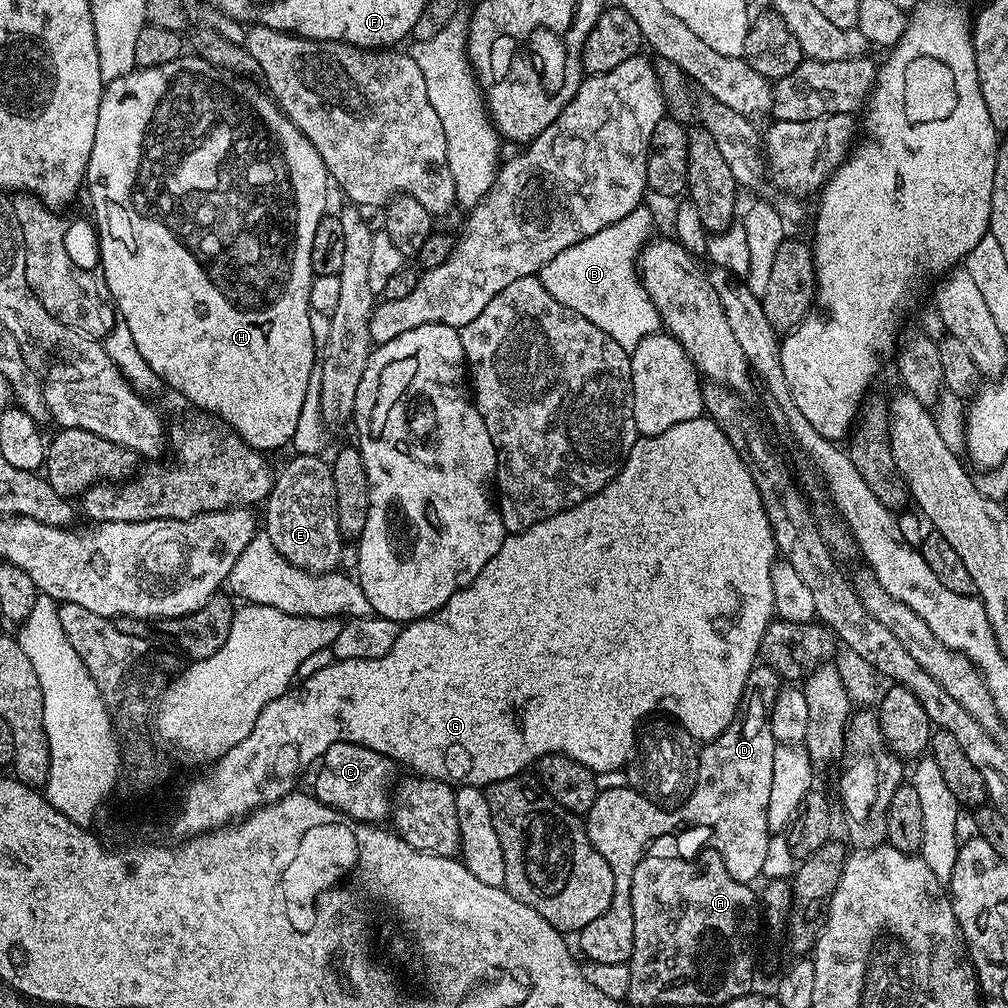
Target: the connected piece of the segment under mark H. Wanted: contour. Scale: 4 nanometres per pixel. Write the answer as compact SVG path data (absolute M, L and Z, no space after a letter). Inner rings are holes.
M185 54L179 56L174 62L166 62L166 66L154 66L153 68L136 68L130 74L122 78L107 81L104 85L102 102L98 106L98 130L94 134L94 150L90 150L90 162L88 163L88 174L86 177L86 193L92 199L92 212L96 215L94 227L98 233L98 251L100 253L100 267L104 270L106 286L110 290L112 300L116 304L116 311L119 319L124 320L130 326L130 334L133 336L138 351L146 360L146 366L158 374L168 388L172 387L180 396L185 396L193 405L193 409L207 412L208 415L223 420L229 428L233 428L243 440L252 448L265 454L272 454L275 448L287 449L294 438L294 430L298 427L298 414L302 414L302 402L306 402L306 390L310 386L310 378L318 368L318 346L314 342L314 334L310 330L309 308L310 286L312 285L312 267L310 266L310 246L314 246L314 230L318 230L318 222L329 211L328 208L328 188L330 189L330 177L326 166L322 162L322 154L314 150L310 138L294 126L285 112L280 109L280 105L268 95L267 91L259 83L248 78L241 78L223 68L206 62L195 54Z

